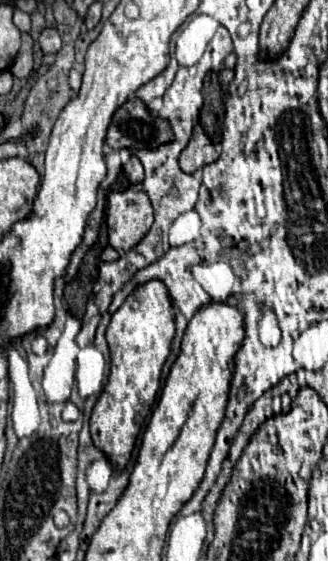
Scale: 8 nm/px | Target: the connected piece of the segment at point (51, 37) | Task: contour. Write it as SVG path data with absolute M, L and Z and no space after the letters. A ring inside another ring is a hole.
M44 28L40 38L38 38L38 44L42 48L42 52L46 54L56 54L62 46L62 40L60 40L60 34L56 32L56 28Z

